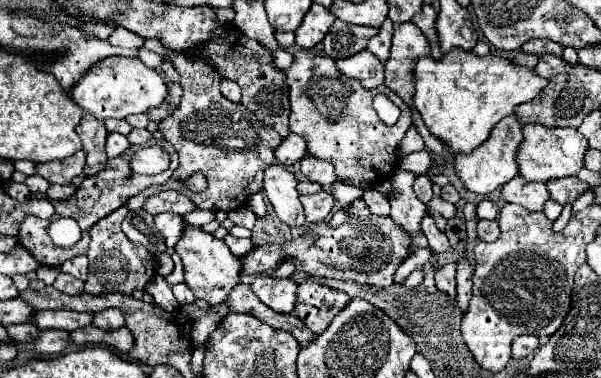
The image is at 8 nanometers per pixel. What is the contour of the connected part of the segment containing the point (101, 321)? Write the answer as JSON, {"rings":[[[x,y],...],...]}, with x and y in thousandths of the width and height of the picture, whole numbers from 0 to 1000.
{"rings":[[[175,817],[175,823],[168,823],[168,828],[158,833],[155,860],[161,860],[165,870],[175,870],[175,876],[198,870],[198,865],[208,865],[208,839],[195,817]]]}

